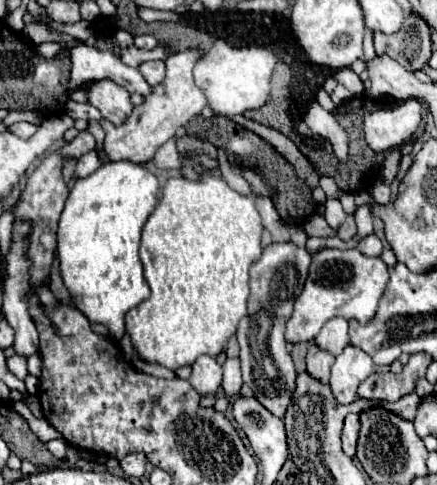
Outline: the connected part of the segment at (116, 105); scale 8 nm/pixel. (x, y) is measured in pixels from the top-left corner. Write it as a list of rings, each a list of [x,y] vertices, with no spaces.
[[[91,81],[85,91],[89,95],[89,103],[95,105],[103,119],[113,125],[123,125],[133,111],[129,93],[119,85],[113,85],[113,81]]]

